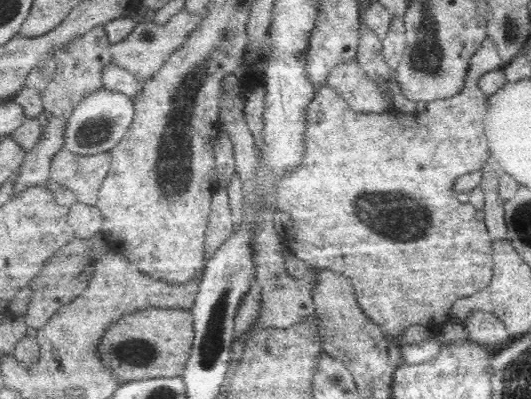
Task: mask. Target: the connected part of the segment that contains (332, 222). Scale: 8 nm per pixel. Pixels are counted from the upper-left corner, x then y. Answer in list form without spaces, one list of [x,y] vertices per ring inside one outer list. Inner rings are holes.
[[[487,35],[479,49],[477,49],[477,53],[469,61],[469,69],[467,69],[468,73],[463,89],[453,97],[431,101],[414,113],[389,110],[378,114],[357,115],[347,102],[327,85],[319,87],[317,93],[315,93],[315,100],[307,107],[307,123],[305,123],[305,131],[303,131],[305,132],[305,139],[307,139],[305,141],[307,143],[307,155],[303,159],[301,167],[295,173],[283,177],[283,181],[279,183],[277,197],[275,197],[277,212],[289,211],[293,221],[292,227],[283,235],[284,245],[290,249],[291,254],[299,257],[308,265],[311,273],[317,269],[327,269],[352,280],[361,310],[375,324],[379,324],[382,333],[393,341],[398,341],[410,325],[419,324],[433,327],[433,329],[441,329],[447,324],[447,321],[450,322],[450,310],[459,299],[472,296],[490,284],[494,268],[494,241],[491,239],[489,231],[487,231],[487,225],[485,225],[484,210],[475,209],[475,206],[471,209],[471,205],[467,203],[465,209],[461,211],[463,205],[455,197],[453,183],[455,183],[457,177],[481,169],[487,163],[487,159],[491,157],[489,144],[483,133],[484,119],[488,111],[488,95],[481,91],[478,83],[484,73],[497,71],[502,69],[504,65],[505,63],[498,54],[494,41],[491,41],[491,38]]]

